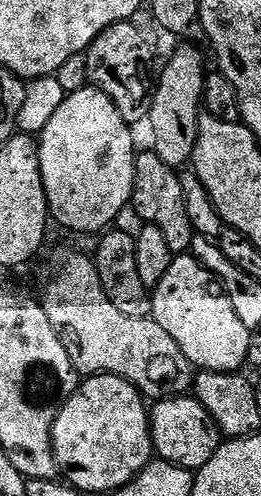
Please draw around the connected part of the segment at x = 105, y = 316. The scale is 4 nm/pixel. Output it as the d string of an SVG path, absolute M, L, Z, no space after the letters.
M60 254L53 260L42 305L50 328L62 340L62 348L66 348L66 356L70 356L77 374L113 374L124 378L148 400L184 396L193 389L194 367L182 348L151 316L126 316L114 308L89 255L87 258L84 254Z

